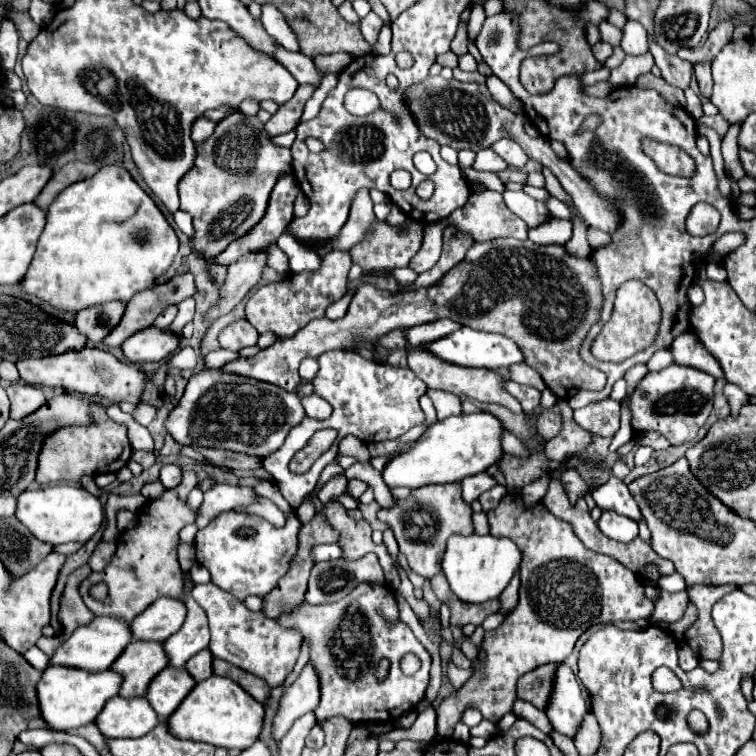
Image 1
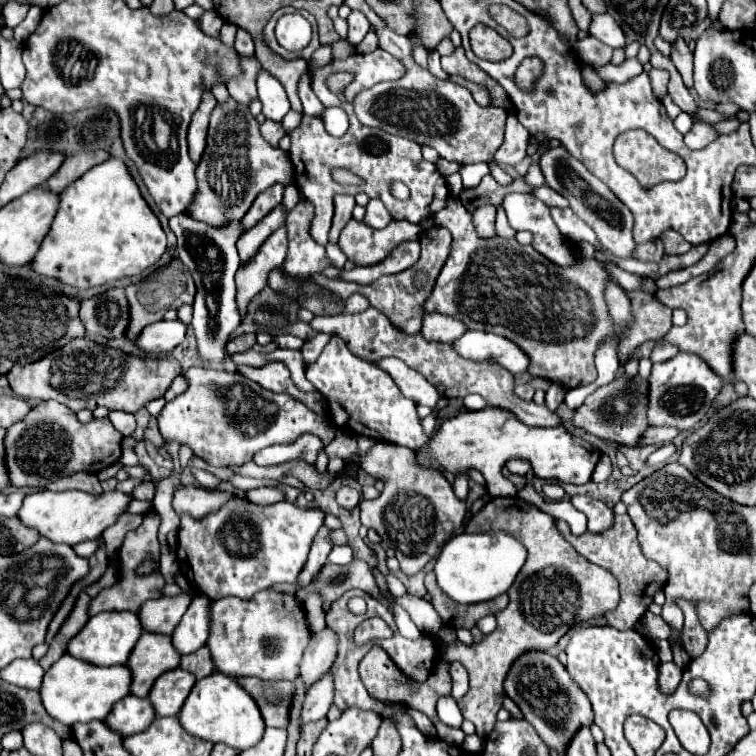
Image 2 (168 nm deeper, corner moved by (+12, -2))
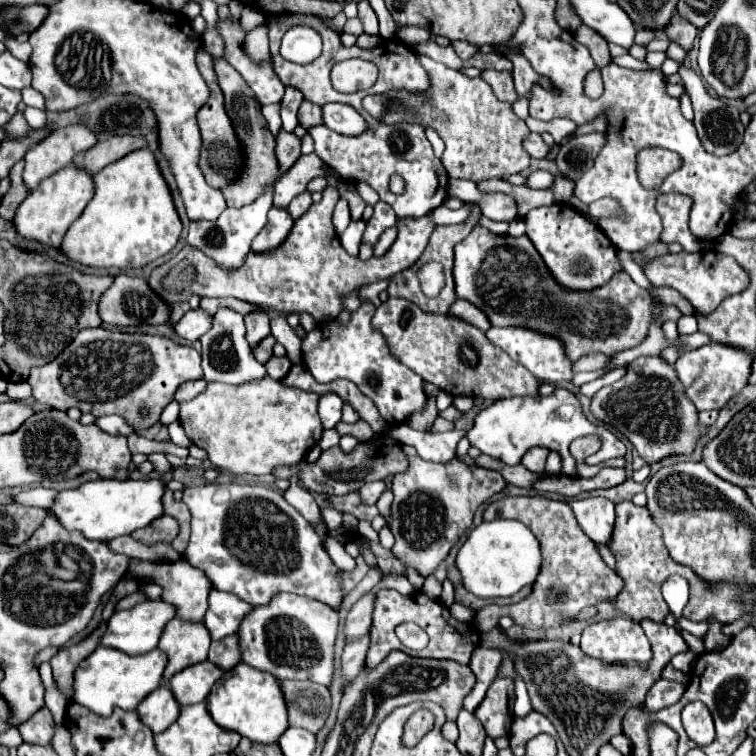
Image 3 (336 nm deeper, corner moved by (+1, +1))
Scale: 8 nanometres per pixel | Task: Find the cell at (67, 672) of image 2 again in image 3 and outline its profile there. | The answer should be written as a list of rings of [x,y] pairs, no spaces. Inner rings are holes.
[[[97,646],[91,656],[79,662],[73,674],[73,694],[71,700],[89,708],[99,716],[113,714],[115,708],[135,710],[137,704],[155,688],[163,684],[163,668],[165,668],[165,654],[161,650],[151,650],[151,654],[143,656],[127,656],[119,650]]]

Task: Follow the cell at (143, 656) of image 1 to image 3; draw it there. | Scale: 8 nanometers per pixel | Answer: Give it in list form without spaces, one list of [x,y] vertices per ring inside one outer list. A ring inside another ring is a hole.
[[[179,618],[167,622],[157,646],[167,656],[167,666],[163,672],[165,684],[171,680],[173,674],[181,672],[183,668],[207,660],[209,642],[211,638],[201,622],[193,624]]]

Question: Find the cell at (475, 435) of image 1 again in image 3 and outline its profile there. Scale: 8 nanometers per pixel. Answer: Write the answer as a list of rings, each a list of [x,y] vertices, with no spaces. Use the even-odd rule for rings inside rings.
[[[557,388],[553,394],[549,396],[541,396],[541,398],[509,398],[509,400],[497,400],[493,404],[489,404],[487,408],[483,408],[473,422],[473,428],[467,430],[465,438],[471,442],[471,446],[479,448],[483,454],[501,460],[505,464],[519,464],[521,456],[533,448],[533,446],[545,446],[549,450],[559,452],[561,456],[561,474],[565,476],[577,476],[577,464],[573,460],[573,456],[569,454],[569,444],[575,438],[581,436],[589,436],[595,434],[601,438],[601,448],[585,458],[587,464],[599,464],[603,460],[609,458],[619,458],[625,456],[625,444],[619,442],[609,430],[605,430],[603,426],[593,426],[581,412],[581,404],[577,400],[577,396],[567,390],[567,388]]]

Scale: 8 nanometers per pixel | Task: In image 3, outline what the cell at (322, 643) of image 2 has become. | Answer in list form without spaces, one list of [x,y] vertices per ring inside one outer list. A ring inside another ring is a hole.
[[[373,594],[361,596],[347,612],[345,622],[343,622],[343,634],[345,634],[347,642],[351,642],[351,638],[357,640],[363,634],[367,634],[367,630],[371,626],[371,602],[373,602],[373,598],[375,598]]]

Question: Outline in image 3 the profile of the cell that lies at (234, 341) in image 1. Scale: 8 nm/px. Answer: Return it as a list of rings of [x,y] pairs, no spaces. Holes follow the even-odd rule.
[[[267,336],[263,338],[255,348],[251,348],[253,356],[259,360],[259,362],[267,362],[267,358],[273,354],[273,344],[275,344],[275,338]]]

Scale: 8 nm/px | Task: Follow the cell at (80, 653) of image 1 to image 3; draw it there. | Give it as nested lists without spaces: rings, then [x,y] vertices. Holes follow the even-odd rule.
[[[151,600],[151,602],[141,602],[137,606],[133,606],[131,610],[121,610],[121,612],[115,612],[109,620],[109,626],[101,638],[101,646],[107,646],[107,648],[115,648],[115,650],[123,650],[125,654],[129,656],[137,656],[137,654],[147,654],[151,652],[157,642],[159,642],[159,636],[165,628],[165,624],[175,616],[175,608],[167,602],[161,602],[161,600]]]

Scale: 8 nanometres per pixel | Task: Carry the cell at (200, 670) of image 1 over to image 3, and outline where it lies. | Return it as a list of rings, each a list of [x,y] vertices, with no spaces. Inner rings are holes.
[[[235,634],[233,636],[227,636],[219,642],[211,642],[211,648],[209,648],[209,662],[213,662],[215,666],[219,666],[221,670],[231,670],[241,658],[239,658],[239,648],[237,648],[237,638]]]

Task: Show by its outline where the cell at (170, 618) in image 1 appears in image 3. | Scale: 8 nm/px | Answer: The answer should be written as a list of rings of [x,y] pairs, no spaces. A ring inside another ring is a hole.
[[[131,558],[129,560],[128,573],[137,579],[149,578],[155,584],[161,584],[163,586],[161,600],[171,604],[171,606],[175,606],[175,616],[177,618],[187,620],[187,622],[201,622],[203,614],[207,610],[207,594],[211,590],[209,578],[201,570],[191,566],[187,560],[183,560],[183,558],[179,558],[175,562],[165,562],[165,564],[151,564],[149,561]]]

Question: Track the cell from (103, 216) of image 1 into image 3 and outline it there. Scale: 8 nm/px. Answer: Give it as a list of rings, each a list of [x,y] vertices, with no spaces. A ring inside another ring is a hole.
[[[135,150],[105,166],[93,176],[93,182],[93,198],[61,242],[61,250],[71,262],[93,268],[143,268],[175,248],[181,220],[149,150]]]

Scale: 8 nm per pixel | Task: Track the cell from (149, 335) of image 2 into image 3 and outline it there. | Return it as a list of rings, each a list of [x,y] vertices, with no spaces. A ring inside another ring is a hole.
[[[201,308],[189,310],[179,322],[173,324],[173,328],[175,328],[179,338],[195,342],[195,340],[199,340],[211,328],[211,314],[207,314]]]

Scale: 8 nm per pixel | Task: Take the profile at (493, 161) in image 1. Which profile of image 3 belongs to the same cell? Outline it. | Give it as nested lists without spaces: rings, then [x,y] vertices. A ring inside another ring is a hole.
[[[537,170],[537,172],[531,172],[529,176],[527,176],[527,186],[529,188],[549,188],[551,184],[553,184],[553,174],[549,174],[549,172],[545,172],[545,170]]]

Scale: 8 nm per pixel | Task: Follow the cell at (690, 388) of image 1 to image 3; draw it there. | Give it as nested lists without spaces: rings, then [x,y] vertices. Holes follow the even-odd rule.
[[[711,342],[697,350],[683,352],[675,362],[675,370],[685,388],[687,398],[695,404],[699,412],[721,410],[747,384],[747,378],[751,372],[751,360],[753,356],[747,354],[745,350],[735,350],[733,346],[719,346]]]

